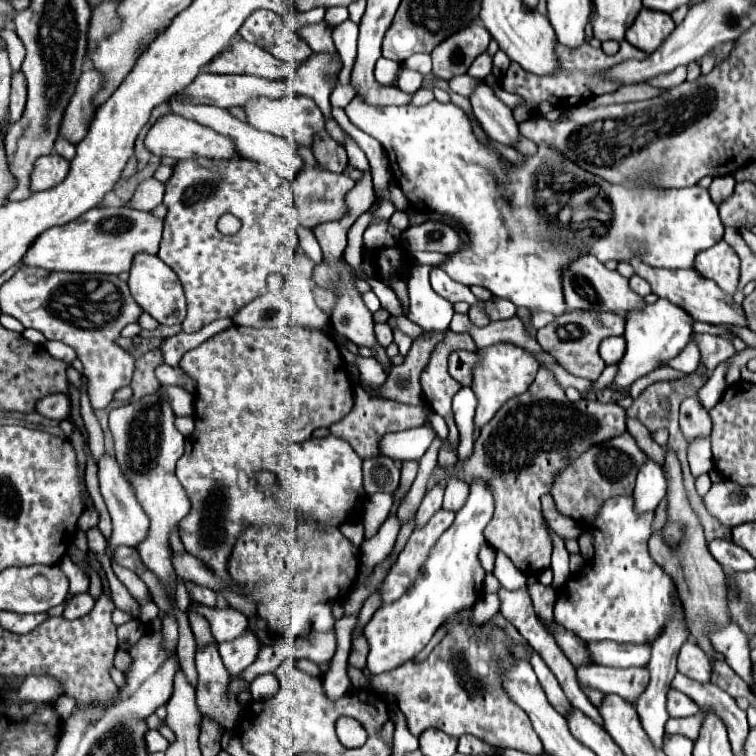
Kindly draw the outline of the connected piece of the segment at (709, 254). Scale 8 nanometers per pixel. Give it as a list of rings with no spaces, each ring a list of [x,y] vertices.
[[[720,240],[712,248],[696,256],[696,270],[704,278],[714,280],[724,292],[728,294],[736,292],[740,276],[740,260],[724,240]]]

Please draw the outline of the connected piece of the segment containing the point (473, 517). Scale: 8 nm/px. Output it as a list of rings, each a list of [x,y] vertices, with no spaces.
[[[482,480],[470,484],[470,496],[452,526],[438,538],[432,546],[426,562],[420,568],[416,582],[406,590],[402,598],[390,604],[382,604],[370,622],[364,626],[362,634],[368,640],[368,670],[370,674],[382,674],[402,666],[413,659],[434,636],[444,618],[456,614],[464,608],[472,608],[476,598],[480,598],[484,584],[484,568],[478,560],[478,550],[486,542],[484,528],[494,512],[494,500],[490,488]]]

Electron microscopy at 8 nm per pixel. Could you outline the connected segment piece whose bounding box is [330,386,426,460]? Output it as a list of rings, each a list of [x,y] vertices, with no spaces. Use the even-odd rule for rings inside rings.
[[[354,386],[354,408],[352,408],[352,412],[344,420],[340,420],[338,424],[332,424],[330,432],[334,436],[348,440],[350,446],[356,450],[356,454],[362,460],[366,460],[372,456],[380,456],[378,444],[380,444],[384,434],[422,426],[425,420],[426,410],[422,404],[420,406],[408,406],[408,404],[400,404],[400,402],[390,402],[386,398],[372,398],[360,386]]]

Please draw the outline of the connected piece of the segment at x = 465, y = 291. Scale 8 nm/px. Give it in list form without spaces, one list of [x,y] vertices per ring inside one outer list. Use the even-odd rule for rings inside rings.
[[[434,268],[430,274],[430,282],[436,294],[440,294],[442,298],[446,298],[448,302],[460,302],[466,300],[468,304],[482,304],[480,300],[476,300],[476,296],[470,292],[468,286],[454,282],[452,278],[448,278],[446,272],[442,272],[440,268]]]

